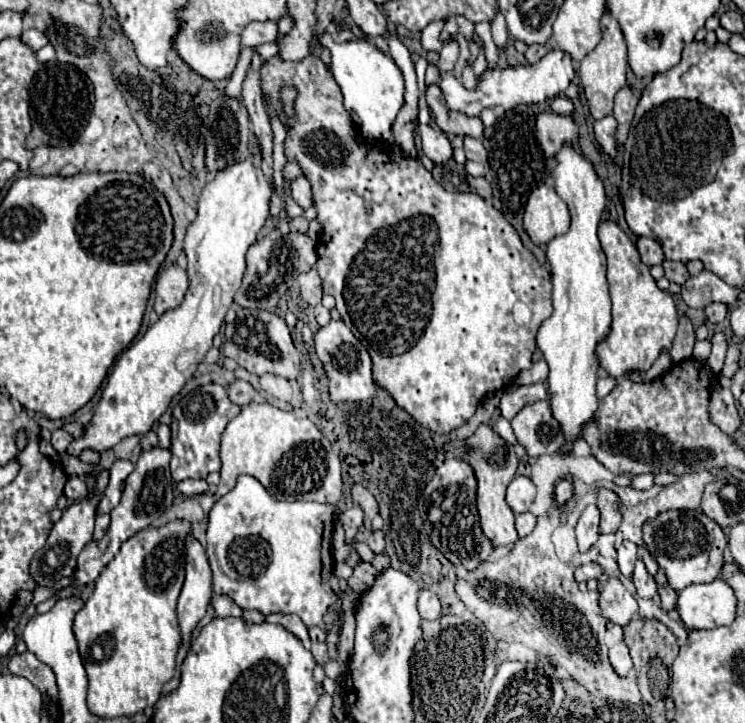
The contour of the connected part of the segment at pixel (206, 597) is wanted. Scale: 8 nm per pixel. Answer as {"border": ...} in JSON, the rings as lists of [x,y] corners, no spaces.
{"border":[[[188,537],[186,541],[186,581],[178,599],[178,621],[182,629],[182,643],[190,643],[194,629],[206,615],[212,601],[212,571],[204,547]]]}

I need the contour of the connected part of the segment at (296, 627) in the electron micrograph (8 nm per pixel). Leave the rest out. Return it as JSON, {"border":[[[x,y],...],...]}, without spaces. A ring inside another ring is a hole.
{"border":[[[272,613],[266,617],[268,623],[276,623],[282,625],[286,631],[290,631],[292,635],[296,635],[306,647],[310,647],[310,639],[308,639],[308,629],[306,625],[296,617],[296,615],[282,615],[282,613]]]}

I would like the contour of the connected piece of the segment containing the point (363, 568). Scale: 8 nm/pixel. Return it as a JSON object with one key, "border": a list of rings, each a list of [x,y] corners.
{"border":[[[360,563],[354,567],[352,577],[348,579],[350,589],[354,589],[358,595],[362,595],[362,591],[366,591],[366,587],[370,587],[374,583],[374,579],[378,577],[378,571],[370,565],[370,563]]]}

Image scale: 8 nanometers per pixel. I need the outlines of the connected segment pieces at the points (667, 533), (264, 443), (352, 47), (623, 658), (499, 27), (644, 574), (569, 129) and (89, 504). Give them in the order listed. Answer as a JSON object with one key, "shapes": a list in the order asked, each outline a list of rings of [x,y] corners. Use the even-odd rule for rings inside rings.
{"shapes":[[[[666,511],[644,525],[644,541],[652,557],[664,569],[670,587],[682,591],[694,583],[710,583],[722,573],[728,537],[702,511]]],[[[290,400],[291,410],[282,411],[278,407],[272,407],[270,403],[250,403],[242,407],[240,415],[234,417],[224,433],[222,433],[222,447],[220,447],[220,459],[222,459],[222,479],[218,485],[218,491],[214,493],[216,499],[226,495],[234,489],[234,483],[238,475],[252,475],[256,477],[266,491],[280,501],[316,501],[316,503],[336,503],[342,497],[342,477],[340,477],[340,459],[334,455],[330,441],[320,433],[320,429],[303,416],[303,411],[295,411],[294,402]]],[[[370,41],[334,43],[332,49],[332,75],[342,89],[344,107],[350,113],[358,134],[368,141],[388,141],[392,123],[404,107],[404,79],[394,61],[378,51]]],[[[624,641],[616,643],[616,645],[610,649],[608,657],[610,657],[610,663],[612,663],[612,667],[616,669],[618,675],[626,677],[626,675],[632,673],[632,657],[630,657],[630,651],[628,651],[628,647],[626,647]]],[[[496,9],[496,15],[492,19],[492,39],[498,47],[506,47],[506,39],[508,39],[508,29],[504,23],[504,15],[500,13],[500,9]]],[[[642,559],[636,561],[636,569],[632,575],[632,581],[636,585],[636,593],[644,599],[658,599],[658,585],[654,581],[654,577],[646,571],[646,565]]],[[[540,113],[536,119],[536,129],[538,129],[538,143],[544,151],[546,157],[554,159],[554,155],[558,155],[558,147],[562,143],[574,143],[574,147],[580,149],[578,145],[578,125],[570,115],[558,115],[558,113]]],[[[102,471],[97,478],[94,495],[86,501],[76,501],[72,503],[64,513],[58,523],[54,523],[50,535],[48,535],[48,545],[44,545],[36,557],[30,563],[30,573],[36,579],[36,585],[44,587],[54,587],[62,577],[72,577],[76,569],[76,559],[80,551],[84,549],[86,543],[92,541],[94,535],[94,519],[96,519],[96,507],[100,503],[102,494],[109,482],[109,471]]]]}

